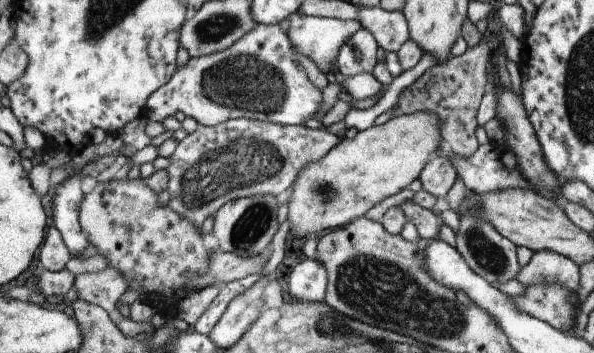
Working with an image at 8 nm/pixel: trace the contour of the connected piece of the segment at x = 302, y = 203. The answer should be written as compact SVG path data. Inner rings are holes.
M417 112L391 118L381 126L371 126L355 138L343 138L327 156L309 164L291 184L293 194L287 208L291 222L289 234L309 238L311 232L323 228L343 228L361 218L383 198L409 188L421 176L431 156L437 156L443 146L441 118L435 112Z

